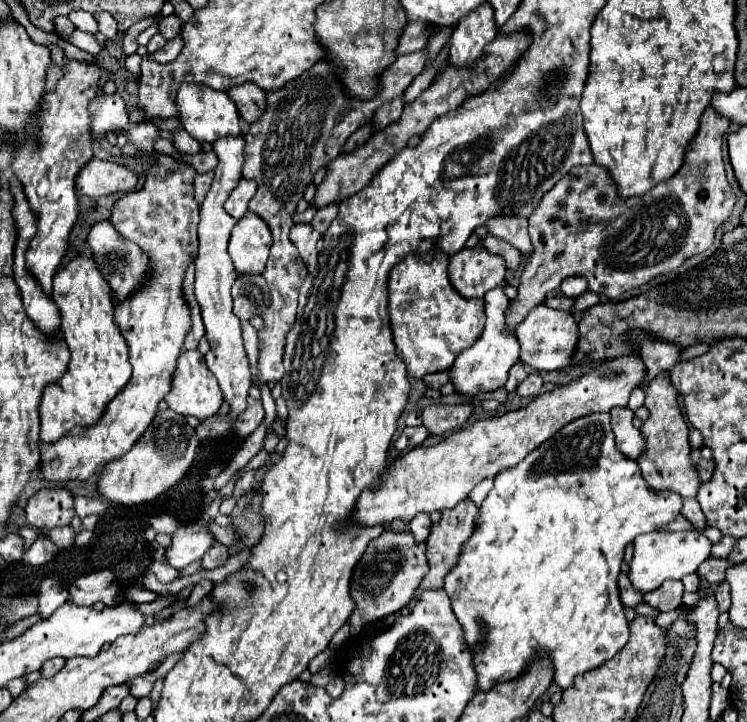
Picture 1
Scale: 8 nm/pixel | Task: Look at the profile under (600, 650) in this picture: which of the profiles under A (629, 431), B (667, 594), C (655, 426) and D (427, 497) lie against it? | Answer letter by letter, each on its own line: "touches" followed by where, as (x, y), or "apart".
A: touches (615, 443)
B: apart
C: touches (658, 490)
D: touches (548, 439)

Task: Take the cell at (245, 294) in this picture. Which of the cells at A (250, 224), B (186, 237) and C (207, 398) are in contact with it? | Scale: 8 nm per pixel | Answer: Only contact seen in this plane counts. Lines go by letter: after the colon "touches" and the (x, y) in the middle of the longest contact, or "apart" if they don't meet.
A: touches (249, 272)
B: apart
C: apart

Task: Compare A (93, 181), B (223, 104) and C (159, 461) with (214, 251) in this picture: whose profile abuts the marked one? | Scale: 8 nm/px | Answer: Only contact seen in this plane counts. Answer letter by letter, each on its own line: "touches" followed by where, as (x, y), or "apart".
A: apart
B: touches (227, 137)
C: touches (197, 438)

